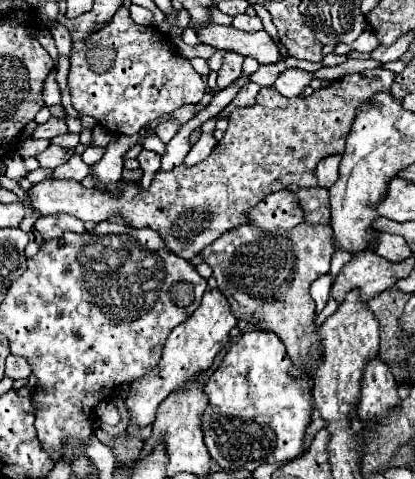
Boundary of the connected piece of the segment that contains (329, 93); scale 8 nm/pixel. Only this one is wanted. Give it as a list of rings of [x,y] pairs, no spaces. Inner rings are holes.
[[[371,69],[367,73],[353,73],[333,81],[331,85],[313,91],[309,97],[285,97],[277,89],[261,89],[257,95],[257,103],[251,107],[241,107],[229,115],[229,127],[211,155],[195,167],[179,165],[171,171],[159,171],[153,177],[151,187],[145,193],[139,193],[137,183],[129,183],[121,187],[119,197],[99,191],[97,187],[85,189],[77,181],[59,181],[59,179],[45,179],[35,183],[27,195],[35,211],[41,215],[59,215],[67,213],[81,221],[105,221],[111,215],[123,215],[131,227],[149,227],[157,231],[165,245],[183,259],[195,257],[203,251],[209,243],[221,237],[225,231],[235,229],[245,223],[245,213],[249,207],[255,207],[267,195],[287,189],[289,185],[297,187],[315,187],[315,167],[323,157],[343,153],[345,151],[345,137],[353,125],[355,109],[363,103],[363,99],[371,99],[379,91],[389,91],[395,73],[387,69]]]

